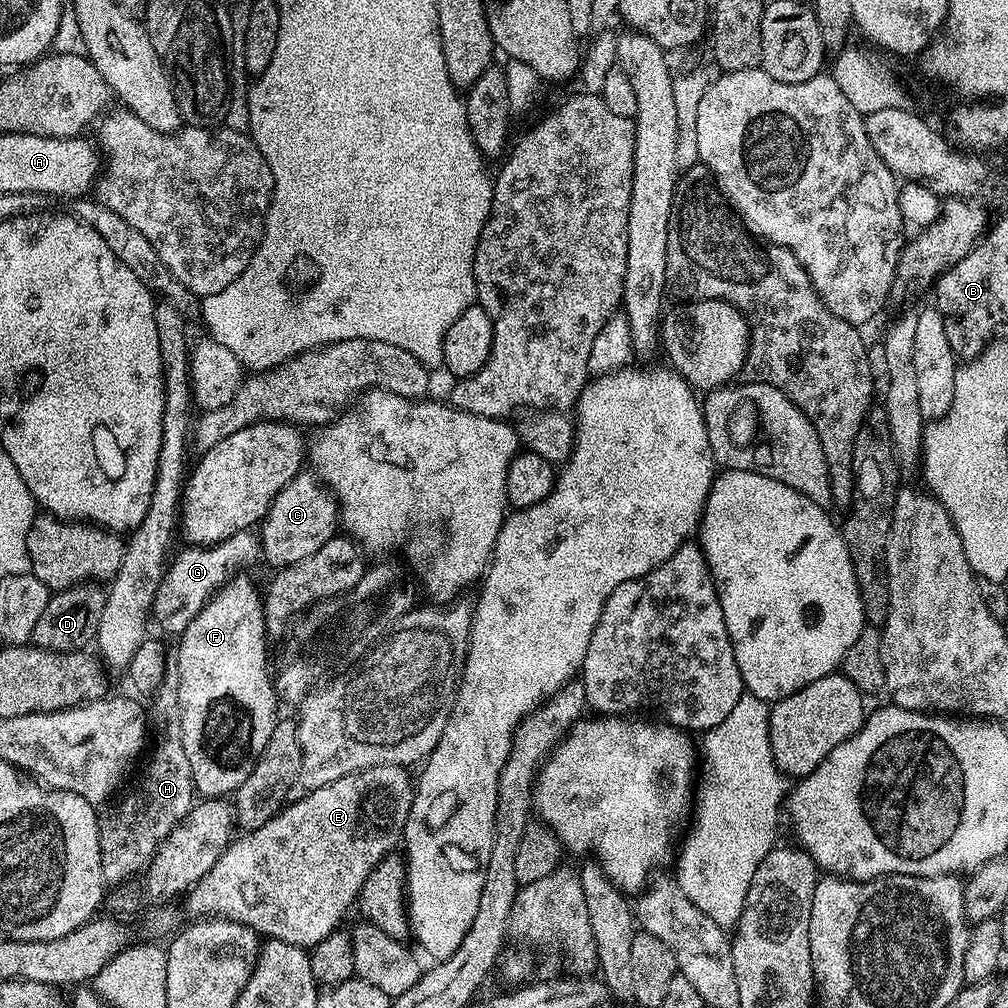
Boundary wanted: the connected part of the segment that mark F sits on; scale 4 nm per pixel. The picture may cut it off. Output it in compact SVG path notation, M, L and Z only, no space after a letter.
M237 574L228 580L208 600L208 604L195 618L186 626L186 630L179 633L180 649L176 652L176 664L174 671L178 674L178 702L180 703L180 721L182 722L182 746L186 746L186 758L190 758L190 770L192 771L193 789L204 798L224 798L235 793L236 789L250 778L262 750L266 750L266 742L270 742L270 734L274 734L274 726L278 719L276 704L276 686L273 673L270 671L270 660L268 664L268 639L270 633L264 622L264 602L261 589L256 589L254 581L248 574Z

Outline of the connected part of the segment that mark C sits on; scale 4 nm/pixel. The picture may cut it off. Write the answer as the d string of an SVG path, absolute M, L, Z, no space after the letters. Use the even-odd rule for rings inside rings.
M302 470L274 498L270 510L264 516L258 528L258 539L263 559L279 570L294 562L302 562L302 558L310 558L332 536L338 532L338 509L336 497L320 483L311 471Z

